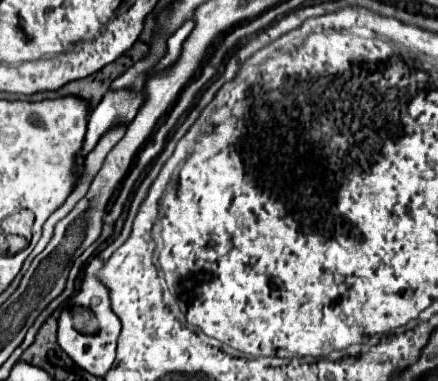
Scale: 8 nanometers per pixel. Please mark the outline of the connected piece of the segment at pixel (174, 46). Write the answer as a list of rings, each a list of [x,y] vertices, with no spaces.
[[[187,20],[169,40],[167,40],[167,54],[159,60],[159,64],[149,72],[149,74],[153,74],[155,70],[161,70],[161,68],[167,68],[167,66],[171,66],[177,58],[179,58],[179,50],[181,50],[181,44],[183,44],[183,40],[187,38],[187,34],[193,30],[193,20]]]

